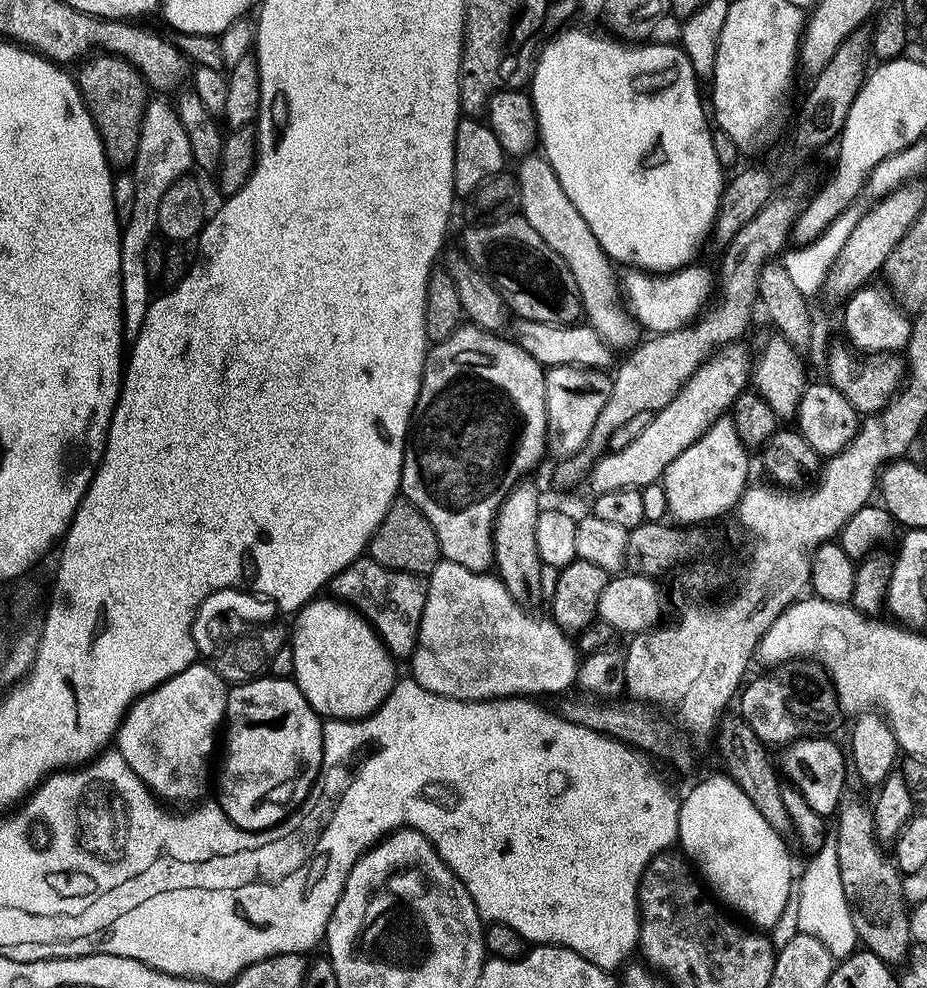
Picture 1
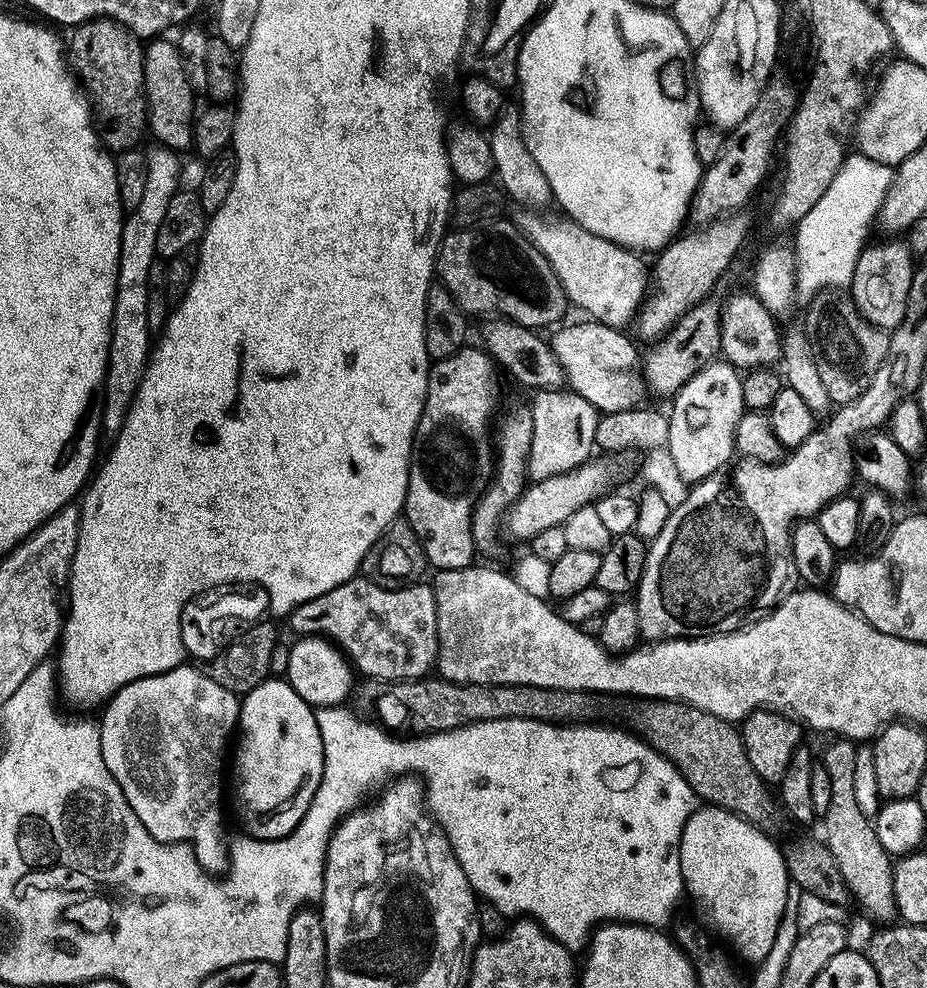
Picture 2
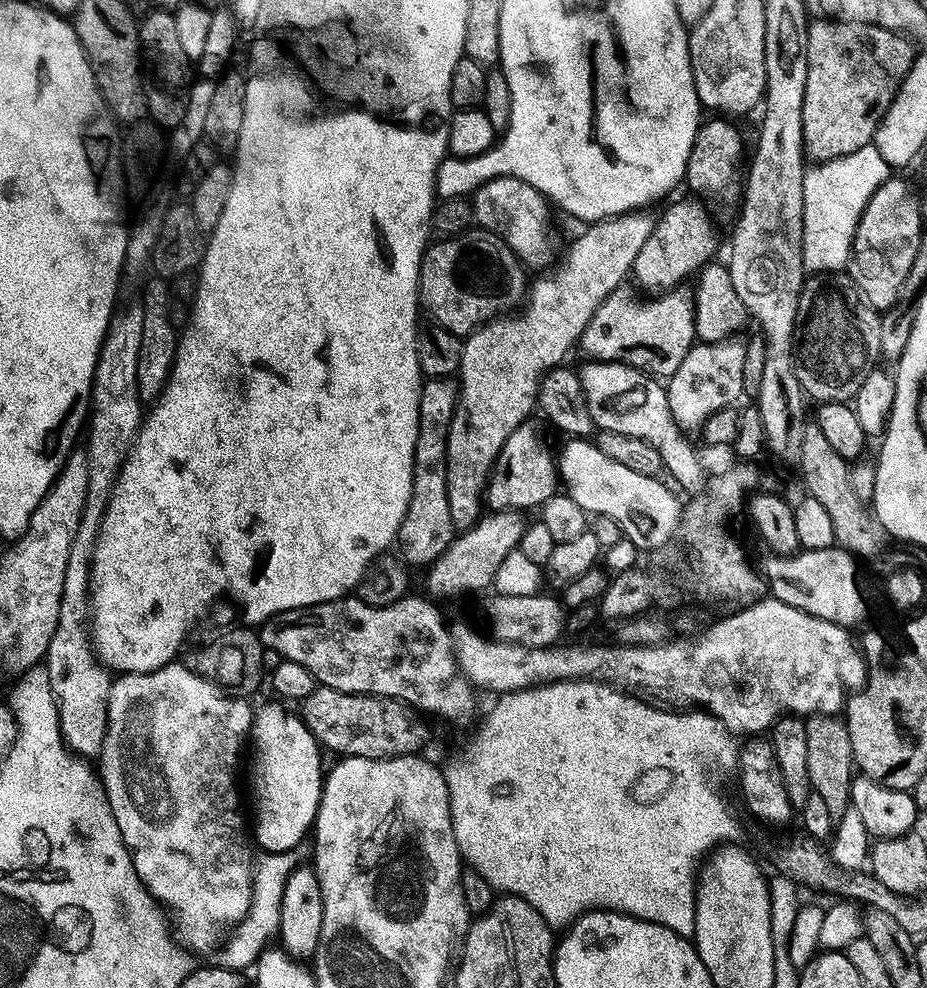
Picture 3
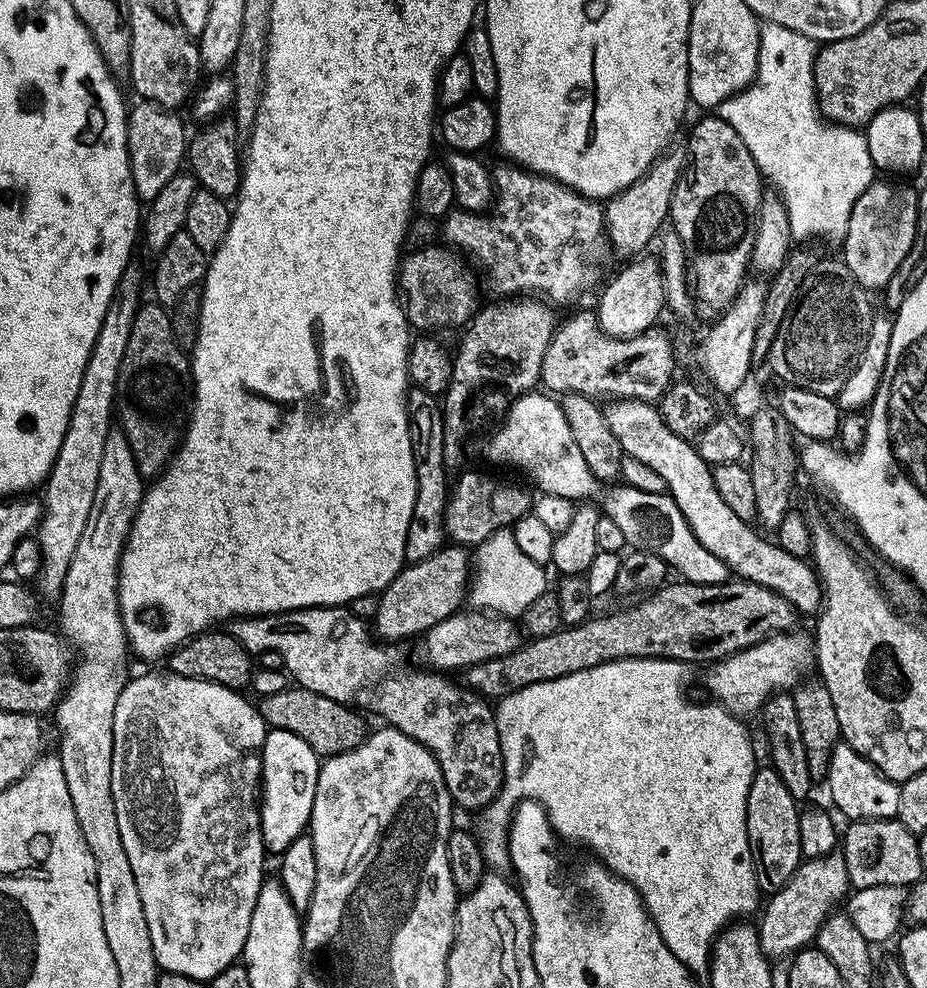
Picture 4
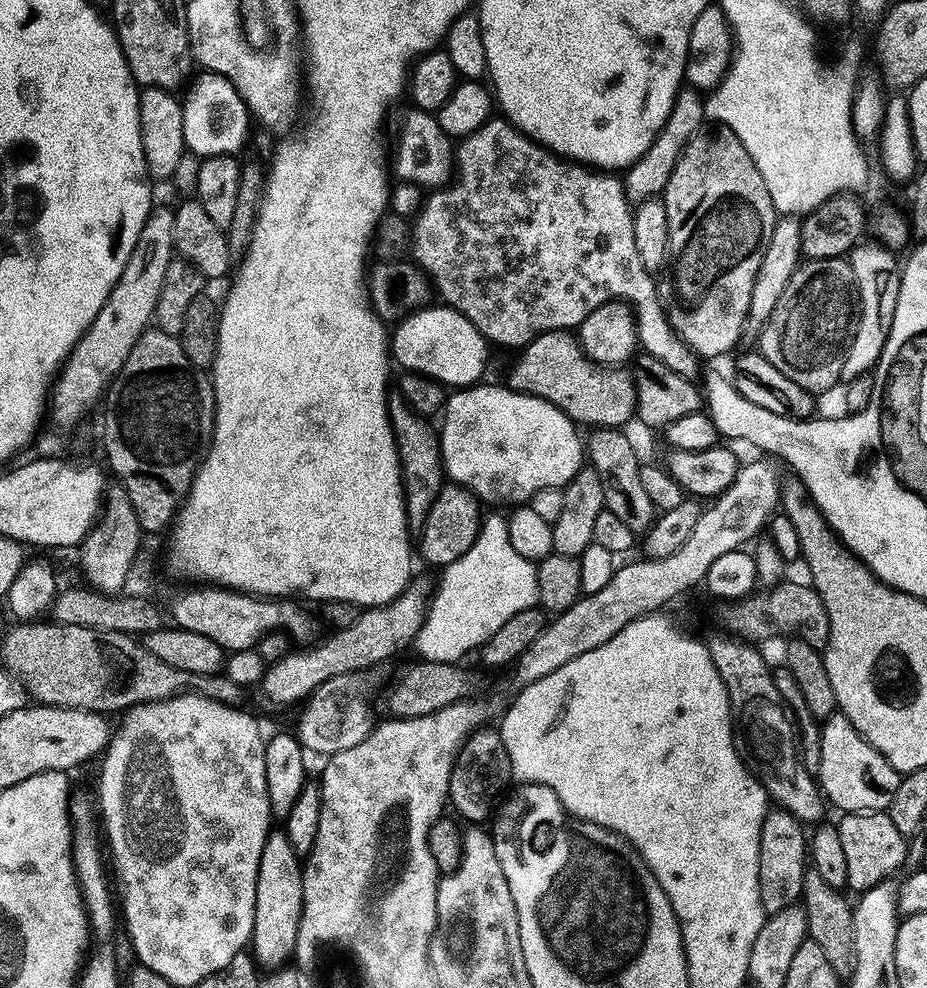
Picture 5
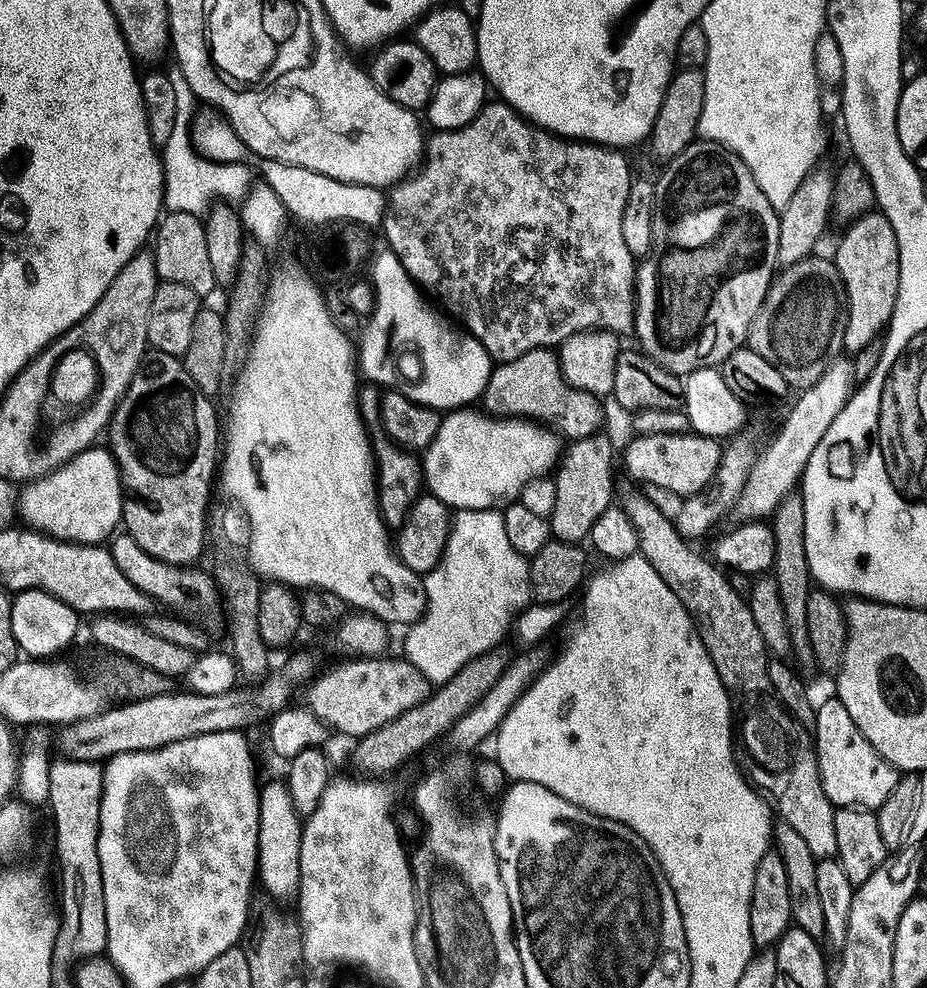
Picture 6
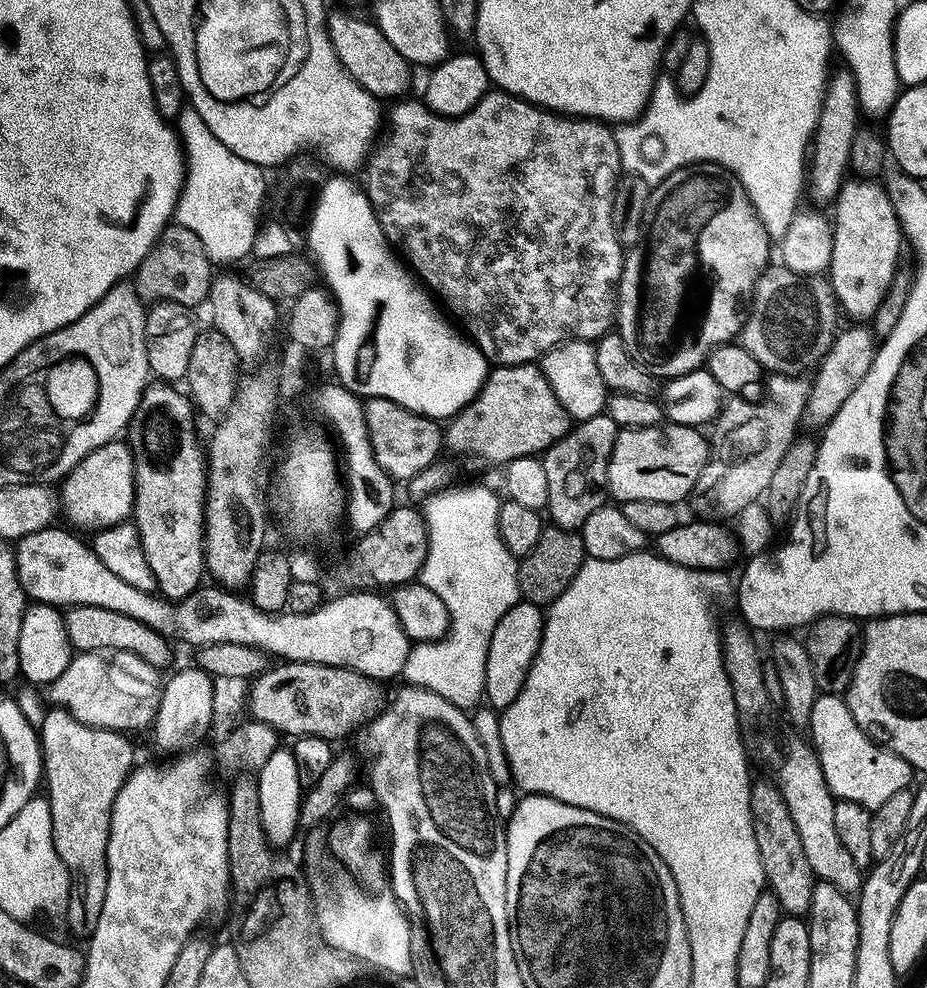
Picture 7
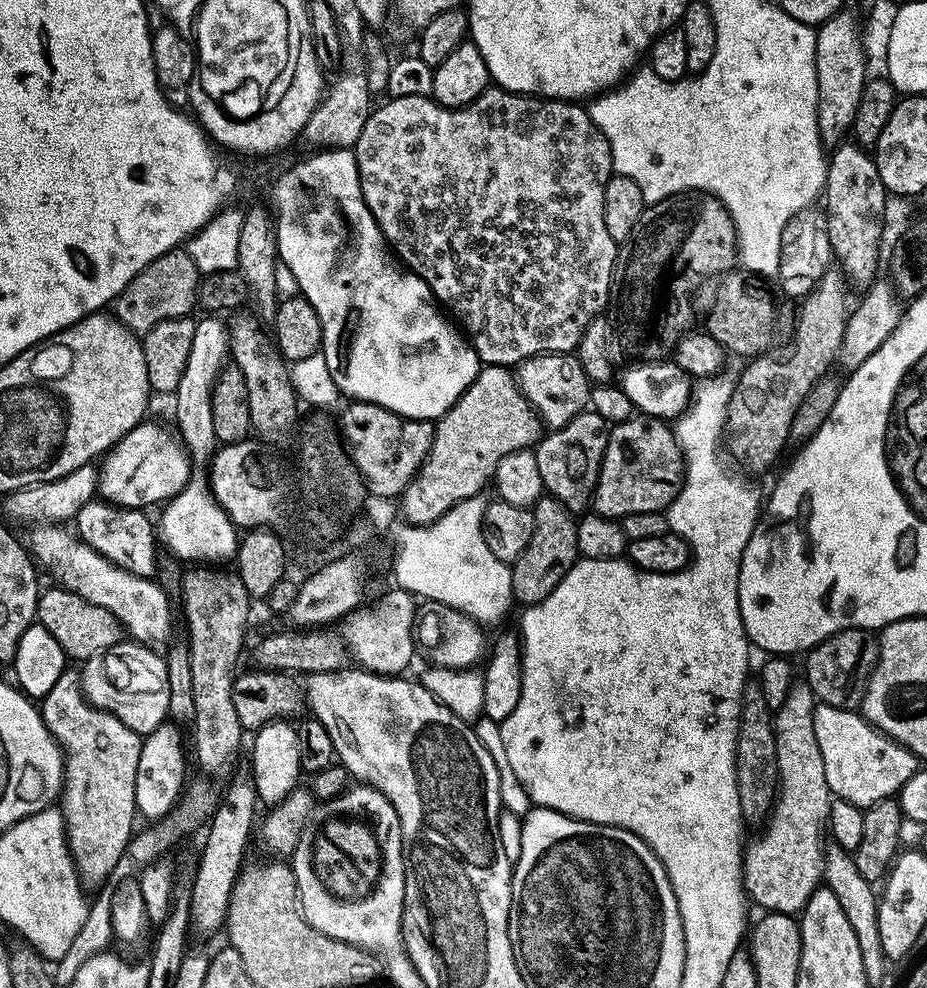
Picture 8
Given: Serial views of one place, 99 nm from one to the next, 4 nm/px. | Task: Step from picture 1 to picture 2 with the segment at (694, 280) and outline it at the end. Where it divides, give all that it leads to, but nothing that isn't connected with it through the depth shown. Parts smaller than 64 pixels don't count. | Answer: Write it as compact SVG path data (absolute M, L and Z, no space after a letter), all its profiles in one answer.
M520 210L514 216L514 223L519 228L521 235L534 245L546 261L553 267L554 274L564 287L565 294L573 305L576 304L584 312L589 312L591 319L597 324L605 324L611 328L627 329L635 321L641 304L646 299L646 293L650 288L650 272L639 260L641 257L635 251L621 248L618 244L612 244L606 238L602 238L576 223L571 218L560 216L543 216L545 213L540 210Z

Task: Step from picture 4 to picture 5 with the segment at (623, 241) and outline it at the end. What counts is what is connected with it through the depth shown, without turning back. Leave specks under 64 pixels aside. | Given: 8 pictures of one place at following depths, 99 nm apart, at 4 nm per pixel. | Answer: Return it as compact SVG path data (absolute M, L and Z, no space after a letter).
M691 86L681 87L670 110L670 118L666 118L666 126L662 126L654 142L650 142L650 150L646 150L646 154L642 154L642 158L635 160L623 173L624 193L629 201L646 201L663 193L666 182L670 182L670 174L674 174L674 166L682 150L688 145L690 138L701 131L703 124L700 123L705 123L704 102L705 97L697 89Z

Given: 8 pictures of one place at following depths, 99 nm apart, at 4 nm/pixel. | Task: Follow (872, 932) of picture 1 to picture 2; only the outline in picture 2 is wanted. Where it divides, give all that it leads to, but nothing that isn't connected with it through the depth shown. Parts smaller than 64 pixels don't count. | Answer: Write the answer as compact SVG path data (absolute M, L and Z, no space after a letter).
M836 738L831 741L833 744L829 746L828 749L824 752L824 760L822 760L822 767L826 770L826 774L830 778L830 806L826 806L826 810L822 814L822 824L824 820L824 835L822 835L822 840L824 844L826 844L829 848L830 854L833 855L834 862L837 863L838 870L841 871L841 876L850 891L851 897L860 904L861 908L870 916L878 919L884 920L880 922L886 922L886 920L890 917L893 919L896 914L896 900L893 898L893 865L894 860L893 857L889 856L887 850L882 846L882 842L878 842L878 834L876 833L876 829L874 827L873 821L866 815L862 814L862 810L858 807L858 801L856 799L856 795L854 795L854 758L856 757L856 749L857 745L853 743L853 741L846 740L843 738Z

